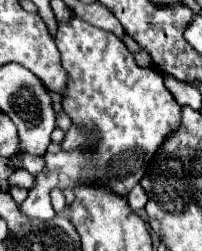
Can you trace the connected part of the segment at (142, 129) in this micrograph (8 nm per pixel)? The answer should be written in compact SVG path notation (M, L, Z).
M74 16L70 22L58 24L56 44L70 76L68 90L62 94L62 106L84 134L96 136L96 144L90 150L44 154L46 170L36 176L36 186L18 206L26 218L36 220L52 220L54 210L48 198L52 188L96 186L116 196L126 196L144 176L146 164L160 142L180 124L180 106L166 90L162 74L152 68L140 68L124 42L114 34Z

